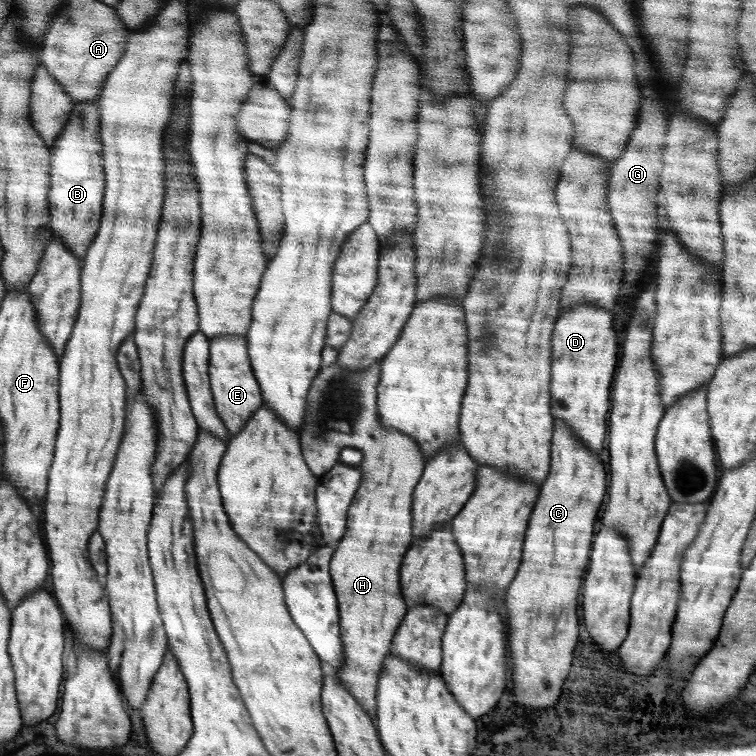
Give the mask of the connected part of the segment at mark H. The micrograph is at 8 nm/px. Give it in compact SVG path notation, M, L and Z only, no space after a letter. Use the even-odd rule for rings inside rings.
M332 363L326 368L322 368L322 374L317 375L314 378L313 386L309 389L309 395L307 397L307 403L309 408L307 408L306 419L304 419L305 426L302 426L299 436L301 439L301 452L304 454L306 464L312 470L313 474L317 477L319 475L324 475L326 471L329 471L336 463L340 462L340 451L343 448L357 448L362 452L364 458L358 464L360 472L362 472L362 481L360 481L360 487L356 491L356 496L354 501L350 503L348 507L348 519L346 519L346 532L344 536L335 544L334 554L329 564L330 572L333 577L333 585L336 589L337 599L342 600L342 616L341 616L341 639L342 645L344 645L345 652L345 663L342 664L341 668L338 668L338 672L335 672L336 676L340 676L342 687L349 689L351 693L356 697L364 709L371 718L377 716L377 690L378 682L381 678L382 671L385 670L385 660L392 651L393 639L395 638L397 631L400 630L401 623L404 622L405 615L408 614L409 605L404 601L402 597L402 591L400 588L400 580L398 580L398 572L400 572L400 567L404 566L402 558L408 554L409 548L412 546L413 542L413 494L417 488L417 484L421 480L421 476L425 472L425 454L421 452L421 445L416 444L416 440L412 436L406 436L400 430L396 428L384 428L380 424L380 412L378 412L377 405L377 384L381 382L381 363L374 363L374 366L366 368L362 371L348 371L346 367L342 367L340 363Z

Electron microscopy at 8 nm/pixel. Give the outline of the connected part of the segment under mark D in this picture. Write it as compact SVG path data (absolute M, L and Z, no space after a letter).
M581 304L561 311L558 328L554 328L554 420L566 421L585 441L586 447L601 456L602 440L606 436L606 416L610 408L610 386L618 362L618 340L614 332L614 315L598 305Z

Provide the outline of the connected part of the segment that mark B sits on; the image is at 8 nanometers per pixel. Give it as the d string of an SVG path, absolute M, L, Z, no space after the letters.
M100 100L78 103L73 110L69 125L58 137L53 149L53 187L50 203L54 236L60 237L78 257L86 260L90 247L98 238L105 215L107 172L105 167L105 143L102 140L102 109Z

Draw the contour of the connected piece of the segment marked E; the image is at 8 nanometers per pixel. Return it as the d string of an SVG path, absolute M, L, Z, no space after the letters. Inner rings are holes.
M220 335L212 340L212 362L210 374L213 383L213 392L217 401L218 412L226 421L228 436L241 434L245 430L246 423L254 416L254 413L264 404L264 398L260 391L260 385L252 371L248 358L247 335Z

